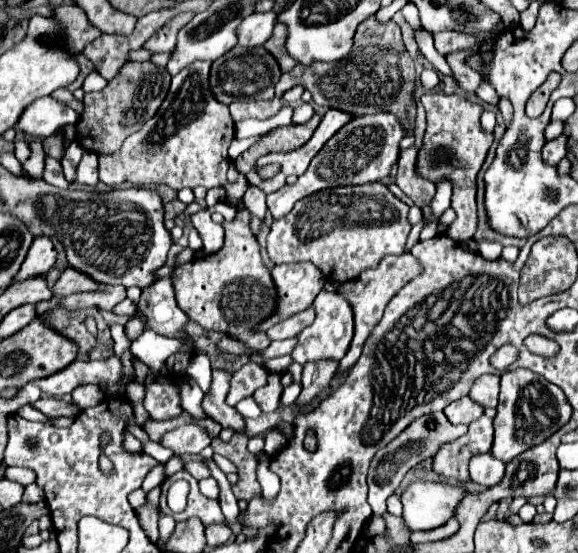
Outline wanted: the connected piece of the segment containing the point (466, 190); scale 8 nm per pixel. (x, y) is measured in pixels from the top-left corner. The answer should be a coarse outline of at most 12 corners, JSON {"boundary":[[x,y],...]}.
{"boundary":[[460,95],[422,97],[428,127],[420,177],[452,185],[466,243],[478,227],[476,175],[494,141],[482,105]]}

